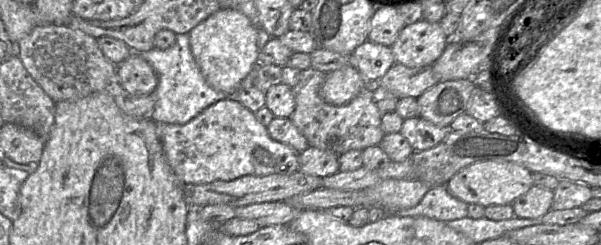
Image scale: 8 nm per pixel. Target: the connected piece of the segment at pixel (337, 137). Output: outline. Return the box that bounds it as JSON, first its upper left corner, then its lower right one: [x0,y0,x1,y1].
[290,68,385,156]

